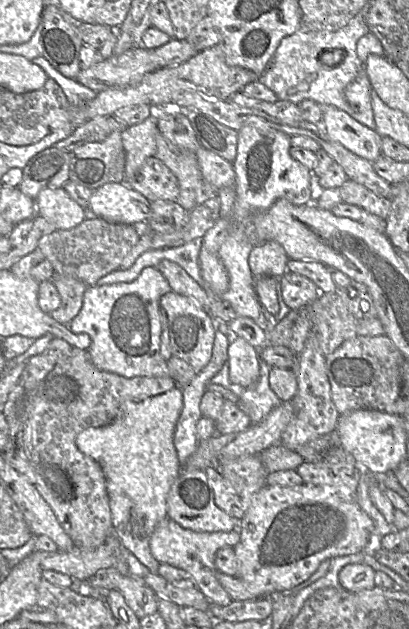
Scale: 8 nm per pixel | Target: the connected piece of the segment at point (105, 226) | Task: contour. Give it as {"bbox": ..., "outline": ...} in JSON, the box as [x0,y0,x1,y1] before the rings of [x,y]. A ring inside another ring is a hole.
{"bbox":[37,217,140,286],"outline":[[[97,217],[94,220],[84,220],[72,229],[55,230],[43,236],[37,249],[50,261],[55,275],[72,277],[87,286],[94,286],[100,278],[119,269],[139,239],[140,235],[133,225],[114,223]]]}

